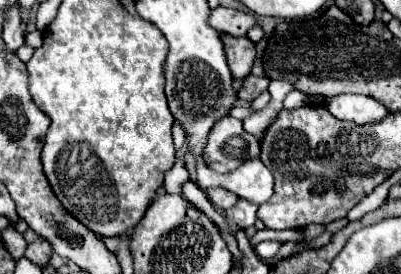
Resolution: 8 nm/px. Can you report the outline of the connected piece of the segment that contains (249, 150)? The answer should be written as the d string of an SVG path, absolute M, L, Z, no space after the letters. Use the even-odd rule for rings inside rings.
M229 116L219 120L209 132L205 146L205 160L217 172L233 172L247 160L259 158L261 144L259 140L245 132L241 120Z

